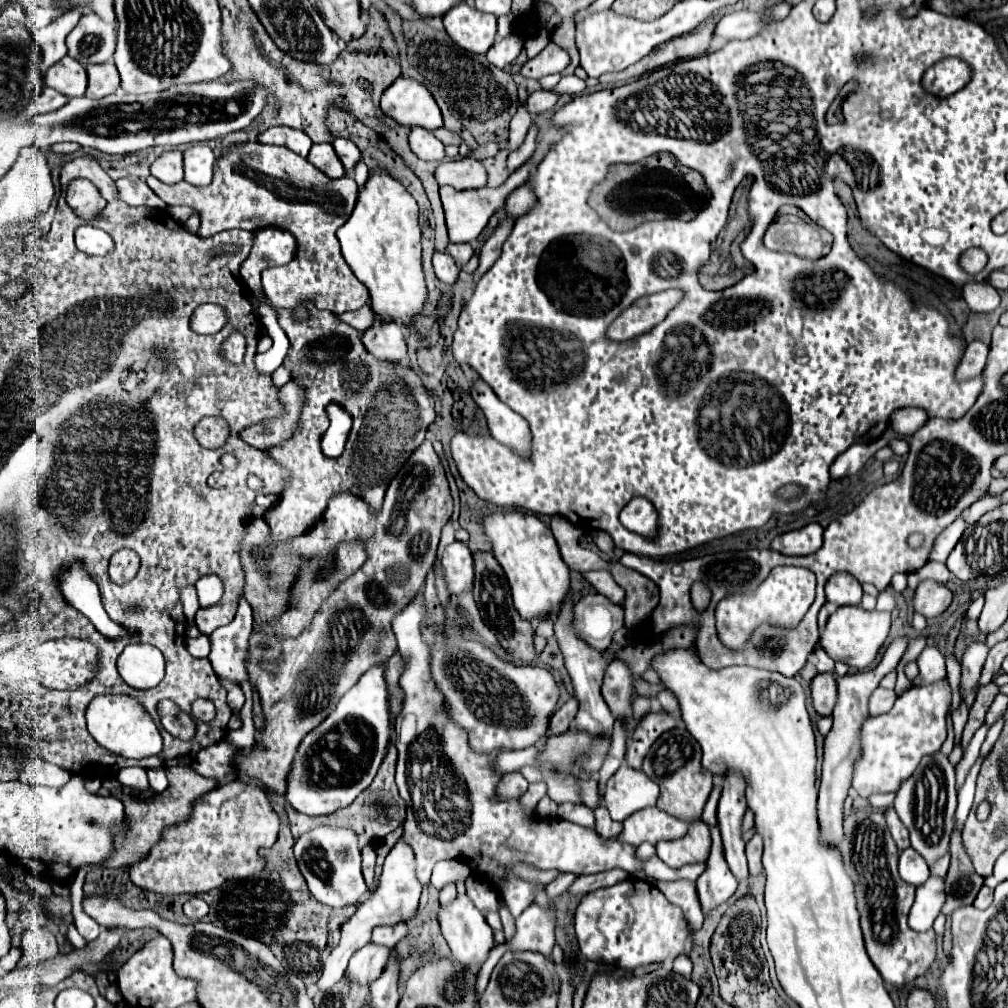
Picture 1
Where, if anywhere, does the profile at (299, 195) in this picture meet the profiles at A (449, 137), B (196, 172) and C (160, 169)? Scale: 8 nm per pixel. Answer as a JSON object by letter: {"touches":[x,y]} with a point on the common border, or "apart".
{"A":"apart","B":{"touches":[208,182]},"C":{"touches":[165,182]}}

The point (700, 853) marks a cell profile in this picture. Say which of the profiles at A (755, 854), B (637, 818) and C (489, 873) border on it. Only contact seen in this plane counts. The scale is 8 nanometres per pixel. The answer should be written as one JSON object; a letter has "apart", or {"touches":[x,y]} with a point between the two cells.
{"A":"apart","B":{"touches":[676,838]},"C":{"touches":[677,867]}}

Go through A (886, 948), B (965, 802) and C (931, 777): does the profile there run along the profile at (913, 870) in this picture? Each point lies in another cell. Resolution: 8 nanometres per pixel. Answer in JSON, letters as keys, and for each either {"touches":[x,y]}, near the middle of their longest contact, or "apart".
{"A":{"touches":[901,876]},"B":"apart","C":{"touches":[920,855]}}

